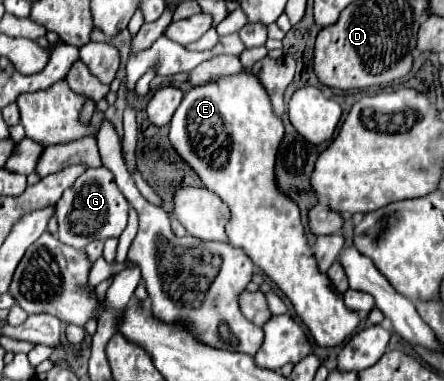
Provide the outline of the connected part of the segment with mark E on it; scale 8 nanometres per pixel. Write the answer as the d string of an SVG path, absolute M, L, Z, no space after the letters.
M251 72L191 88L173 114L169 132L173 150L193 168L201 184L229 206L231 218L225 226L229 244L249 252L249 258L285 292L319 346L337 346L357 330L361 318L345 306L329 276L319 270L301 226L301 210L277 184L275 160L283 136L283 122L273 114L265 88Z

